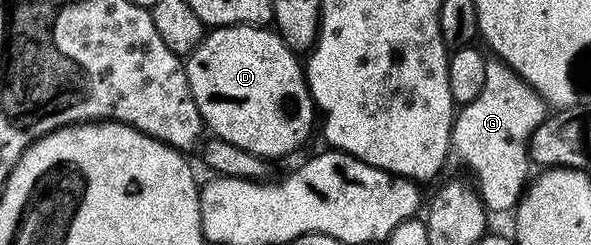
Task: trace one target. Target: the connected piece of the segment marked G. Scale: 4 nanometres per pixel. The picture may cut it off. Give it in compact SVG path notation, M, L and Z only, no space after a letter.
M497 58L486 61L485 70L487 77L484 80L480 95L472 102L465 104L457 111L454 117L453 132L450 143L453 151L460 154L461 158L474 170L478 180L476 184L479 196L487 211L504 212L517 207L518 201L525 191L528 182L532 161L529 154L530 136L536 126L548 115L548 105L530 84L525 83L512 69Z

